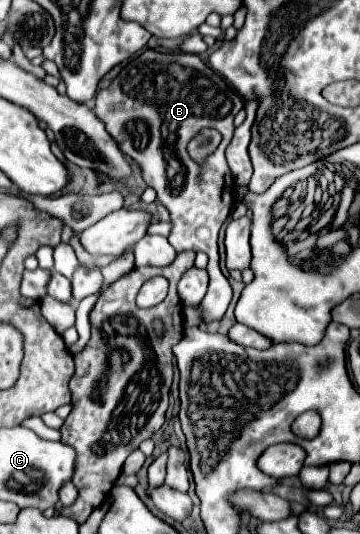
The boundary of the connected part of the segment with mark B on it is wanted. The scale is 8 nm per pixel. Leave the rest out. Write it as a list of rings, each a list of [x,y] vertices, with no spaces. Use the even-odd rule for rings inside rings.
[[[148,49],[140,57],[132,59],[118,73],[118,77],[110,83],[108,89],[96,93],[96,105],[94,105],[96,117],[106,125],[106,131],[114,137],[120,151],[140,167],[142,179],[146,181],[146,185],[156,191],[158,201],[170,211],[172,231],[168,235],[168,243],[178,251],[186,251],[186,249],[204,251],[210,259],[208,261],[210,287],[208,287],[206,297],[202,299],[206,321],[222,319],[222,315],[226,313],[228,303],[232,299],[232,287],[218,265],[218,231],[220,231],[222,223],[226,221],[226,217],[230,215],[234,205],[235,182],[226,161],[225,151],[234,135],[232,121],[242,107],[244,107],[242,97],[218,73],[214,73],[198,55],[158,53],[152,49]],[[202,127],[214,127],[224,137],[218,151],[206,159],[206,169],[198,169],[198,165],[186,155],[188,141]]]

